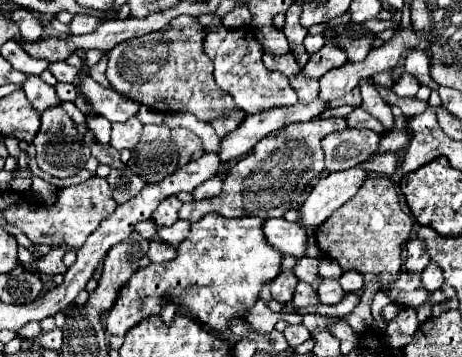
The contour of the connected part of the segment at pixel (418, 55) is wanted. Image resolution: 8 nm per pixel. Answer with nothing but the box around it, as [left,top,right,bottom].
[405,49,439,89]

